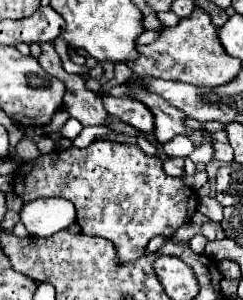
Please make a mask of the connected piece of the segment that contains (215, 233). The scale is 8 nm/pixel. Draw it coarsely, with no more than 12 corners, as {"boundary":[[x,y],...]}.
{"boundary":[[208,221],[200,225],[200,235],[208,241],[224,239],[220,223]]}

